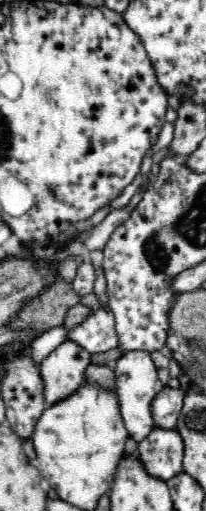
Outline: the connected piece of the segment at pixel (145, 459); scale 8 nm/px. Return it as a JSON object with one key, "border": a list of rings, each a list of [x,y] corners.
{"border":[[[154,429],[139,443],[138,461],[148,477],[169,481],[183,472],[183,440],[175,431]]]}

